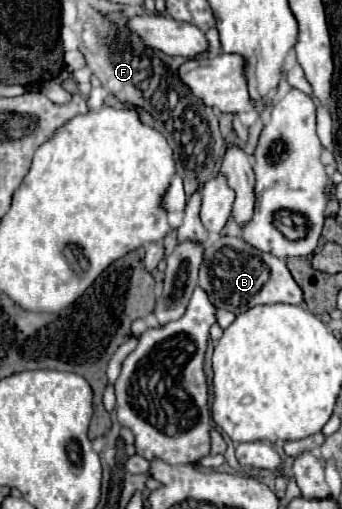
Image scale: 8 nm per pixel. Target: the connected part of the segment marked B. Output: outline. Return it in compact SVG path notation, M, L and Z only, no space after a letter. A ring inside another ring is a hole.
M215 236L205 246L203 264L199 270L199 284L209 294L211 302L217 308L231 310L235 314L247 312L253 306L259 304L275 304L275 302L287 302L287 304L301 304L303 292L293 280L287 264L267 252L261 252L247 244L243 238L235 236Z

